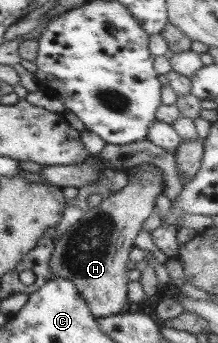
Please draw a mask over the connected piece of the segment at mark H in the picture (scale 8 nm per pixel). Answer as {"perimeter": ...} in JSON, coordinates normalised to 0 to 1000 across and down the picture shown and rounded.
{"perimeter":[[[651,481],[583,539],[505,571],[477,571],[450,598],[413,601],[385,615],[381,636],[330,650],[252,703],[225,755],[239,805],[294,810],[339,831],[431,924],[477,927],[578,901],[587,738],[610,720],[610,697],[651,671],[656,647],[706,618],[706,580],[743,554],[734,493]]]}

